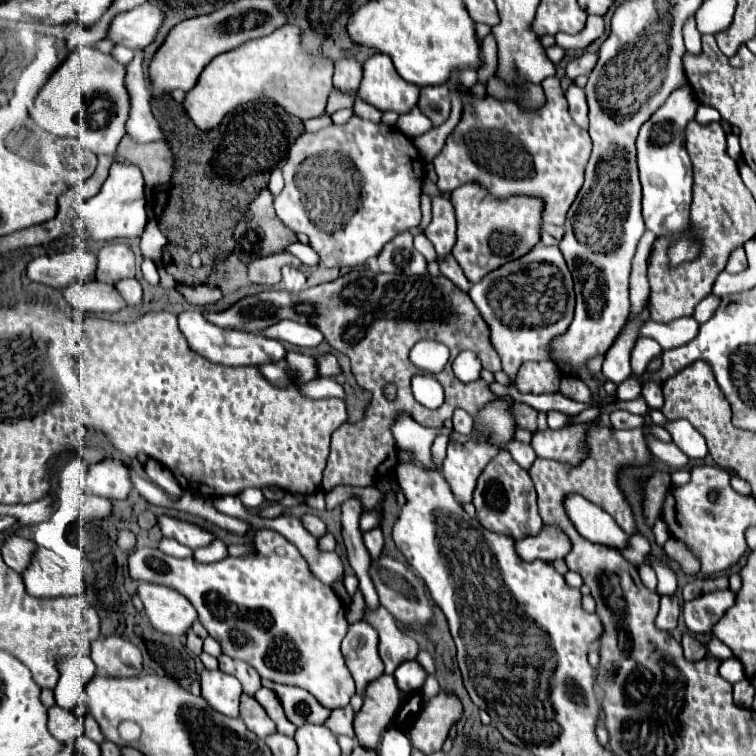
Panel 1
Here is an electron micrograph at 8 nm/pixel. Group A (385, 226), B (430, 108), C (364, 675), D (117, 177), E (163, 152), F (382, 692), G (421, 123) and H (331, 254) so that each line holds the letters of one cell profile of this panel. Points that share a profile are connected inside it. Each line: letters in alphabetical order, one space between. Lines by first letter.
A H
B
C
D
E
F
G

